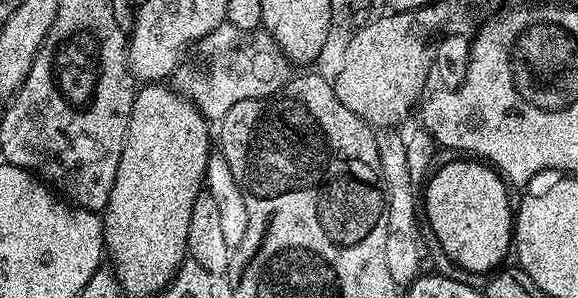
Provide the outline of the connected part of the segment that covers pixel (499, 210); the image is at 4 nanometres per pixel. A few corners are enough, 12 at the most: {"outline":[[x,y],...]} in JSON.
{"outline":[[477,159],[439,167],[424,220],[453,264],[490,274],[512,248],[508,184]]}

